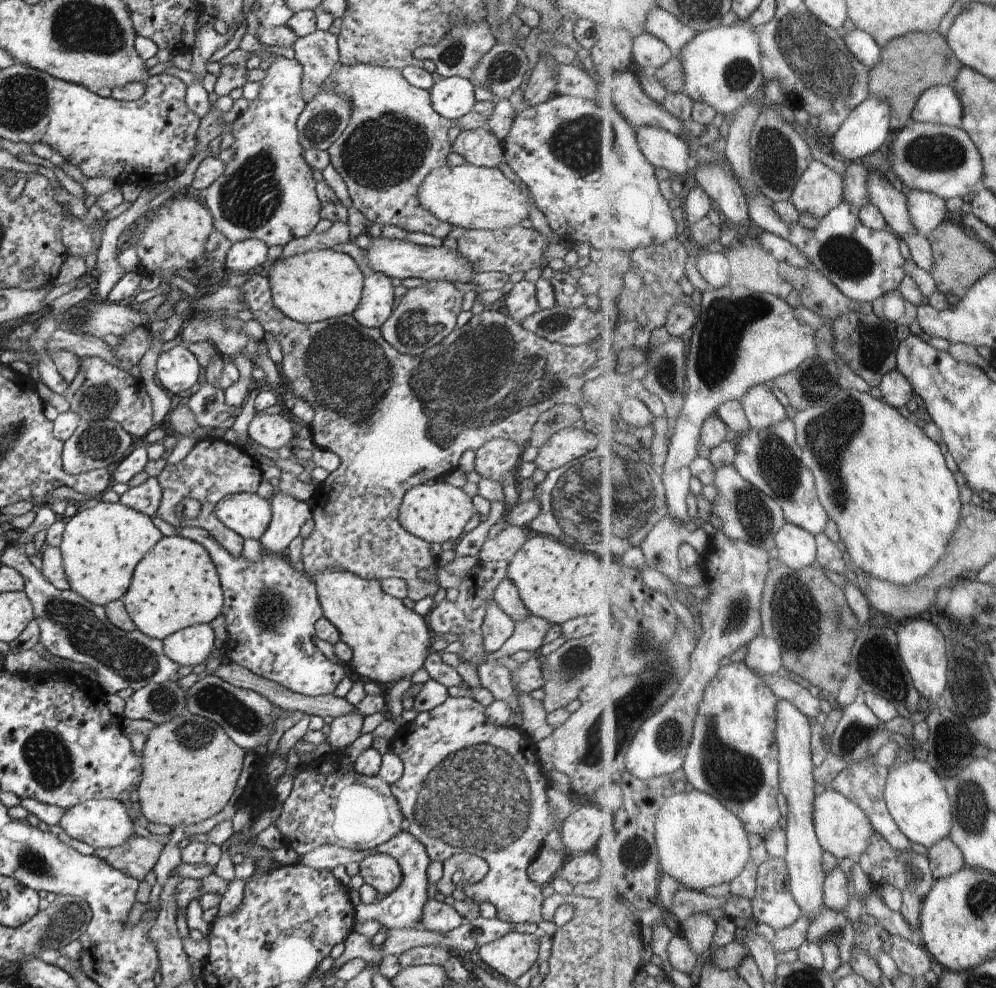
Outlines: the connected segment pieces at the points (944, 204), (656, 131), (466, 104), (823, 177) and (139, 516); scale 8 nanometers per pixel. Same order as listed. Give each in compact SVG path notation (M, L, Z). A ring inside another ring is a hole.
M918 189L907 190L907 195L911 201L912 218L921 233L929 235L944 224L950 214L947 198Z
M654 124L640 126L638 133L644 154L657 167L676 174L688 174L698 167L699 160L690 152L689 142L678 134Z
M454 75L435 82L429 91L434 110L454 122L474 108L474 90L470 79Z
M815 160L800 180L791 200L801 214L810 212L812 216L823 219L846 201L846 177L836 172L832 166Z
M103 500L65 519L60 550L70 589L82 598L105 606L121 599L128 590L136 565L163 537L146 514L124 504Z

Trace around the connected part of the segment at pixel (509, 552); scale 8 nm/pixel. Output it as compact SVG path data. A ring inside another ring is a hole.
M518 525L507 526L493 538L485 540L479 557L483 564L504 561L509 563L517 550L520 550L529 539L531 531Z

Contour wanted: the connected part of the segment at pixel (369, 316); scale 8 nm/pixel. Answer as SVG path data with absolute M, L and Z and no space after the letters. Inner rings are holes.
M372 271L364 278L362 298L352 312L352 318L360 327L380 328L392 314L392 308L394 286L391 278L382 272Z

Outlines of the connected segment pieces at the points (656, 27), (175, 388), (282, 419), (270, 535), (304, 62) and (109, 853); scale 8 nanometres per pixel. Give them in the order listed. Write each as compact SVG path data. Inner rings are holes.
M660 5L656 6L648 16L646 33L652 33L658 38L662 38L678 52L684 50L699 34L692 26L684 24L679 16Z
M178 345L159 354L155 374L162 388L172 394L178 394L198 382L200 367L189 348Z
M255 414L248 425L248 436L270 450L290 447L296 441L294 426L286 414Z
M281 491L273 494L270 502L270 524L259 541L265 552L287 555L288 544L299 535L302 526L313 518L311 506Z
M316 29L306 36L298 37L292 48L295 59L303 68L300 94L315 97L340 60L337 36L329 31Z
M136 835L132 836L128 842L114 848L97 848L93 855L108 862L112 868L120 870L126 876L142 881L149 878L148 872L153 870L154 865L158 862L164 846L156 838Z

